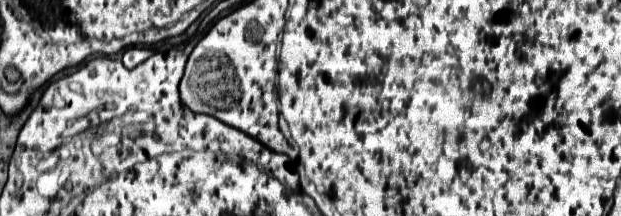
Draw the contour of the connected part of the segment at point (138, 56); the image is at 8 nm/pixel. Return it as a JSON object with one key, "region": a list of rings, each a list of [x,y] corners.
{"region":[[[129,47],[123,51],[123,65],[133,69],[133,67],[137,67],[137,63],[147,61],[151,55],[153,55],[153,51],[149,51],[145,47]]]}

